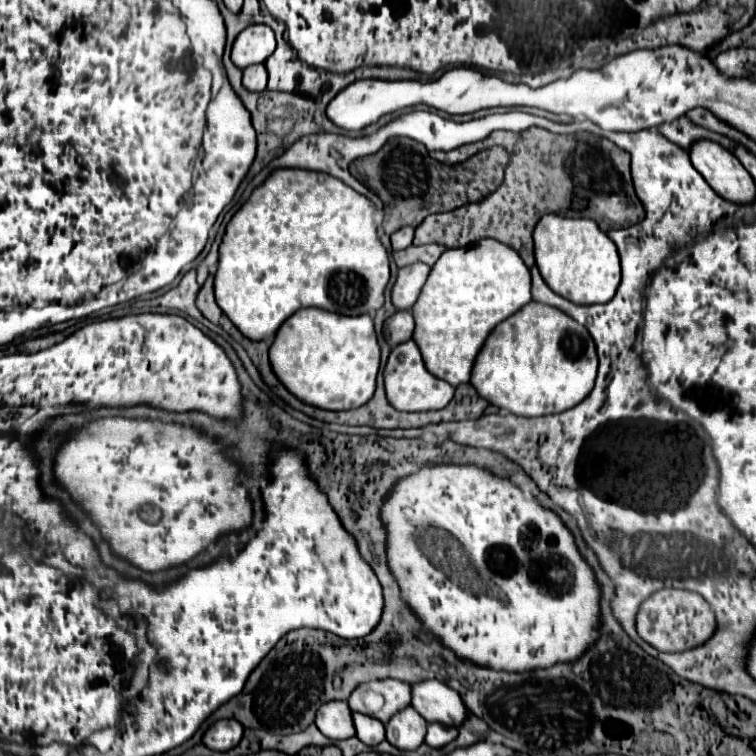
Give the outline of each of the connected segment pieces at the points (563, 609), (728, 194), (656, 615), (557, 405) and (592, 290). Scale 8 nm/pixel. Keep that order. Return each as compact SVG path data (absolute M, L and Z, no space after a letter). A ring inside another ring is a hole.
M446 464L446 466L432 466L432 468L426 468L426 470L418 472L418 474L414 474L414 476L406 476L404 480L400 480L394 486L394 492L390 492L390 496L386 498L386 504L382 506L382 516L386 520L386 530L388 530L388 540L390 540L388 564L390 564L390 570L394 572L394 578L398 580L398 586L402 588L402 596L414 608L414 612L418 612L418 616L426 624L426 628L430 628L436 636L440 636L442 642L448 648L454 648L454 652L458 652L458 656L466 656L468 660L474 660L474 664L488 664L490 668L506 668L508 672L514 672L514 670L546 668L546 666L552 666L556 662L576 660L586 650L586 644L590 644L590 640L596 640L600 590L598 590L598 584L594 580L594 574L592 574L590 566L580 556L580 552L578 552L578 548L574 544L574 538L566 530L562 520L554 512L542 508L530 494L522 492L520 488L510 484L508 480L490 476L488 472L484 472L480 468L474 468L474 466L450 466L450 464ZM534 564L544 564L544 574L542 572L536 574ZM482 578L492 584L492 588L496 590L494 596L484 594L486 592L486 582Z
M694 140L688 154L694 168L722 198L736 204L754 200L754 180L730 150L712 140Z
M658 590L648 596L636 614L636 632L642 640L662 652L682 652L710 638L714 632L714 614L702 596L688 590Z
M530 302L522 312L516 312L494 328L478 354L470 384L490 404L516 416L534 418L560 414L580 404L594 388L596 368L596 346L586 328L562 310Z
M546 214L534 228L536 266L558 296L574 304L610 302L620 284L620 256L616 244L590 218L564 218Z

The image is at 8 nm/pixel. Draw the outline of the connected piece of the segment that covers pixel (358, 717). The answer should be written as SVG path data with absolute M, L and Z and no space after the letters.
M352 714L356 736L366 744L366 746L378 746L384 740L384 724L380 720L374 720L372 716L366 714Z

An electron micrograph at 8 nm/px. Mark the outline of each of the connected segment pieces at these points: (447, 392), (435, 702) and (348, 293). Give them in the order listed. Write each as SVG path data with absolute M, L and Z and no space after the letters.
M414 340L402 342L396 348L392 348L388 364L384 368L384 384L386 384L386 396L390 404L396 410L402 412L428 412L428 410L442 410L448 406L448 402L454 398L454 386L448 382L432 376L422 360L422 354Z
M422 680L412 684L412 706L426 722L440 724L462 724L466 718L466 708L462 706L460 696L446 684L438 680Z
M282 168L282 170L274 170L266 182L256 188L250 196L250 200L234 214L234 218L230 220L224 240L220 244L220 262L218 262L218 272L214 278L214 292L216 292L216 300L218 306L226 312L226 316L236 324L236 328L250 340L260 342L268 336L274 336L278 332L278 328L282 326L282 322L286 318L290 318L294 312L302 310L302 308L322 308L328 312L336 312L336 314L344 314L344 316L360 316L360 314L374 314L384 306L384 290L388 286L390 280L390 260L388 260L388 252L382 246L380 238L378 238L378 230L374 224L374 212L376 206L372 200L368 200L364 194L356 192L354 188L350 188L348 184L344 184L342 180L324 174L324 172L312 172L312 170L292 170L292 168Z

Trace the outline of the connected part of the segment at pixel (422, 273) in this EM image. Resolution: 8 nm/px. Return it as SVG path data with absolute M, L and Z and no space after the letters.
M412 264L398 272L396 284L392 288L392 302L398 310L412 310L414 302L418 300L422 286L430 274L428 264Z

